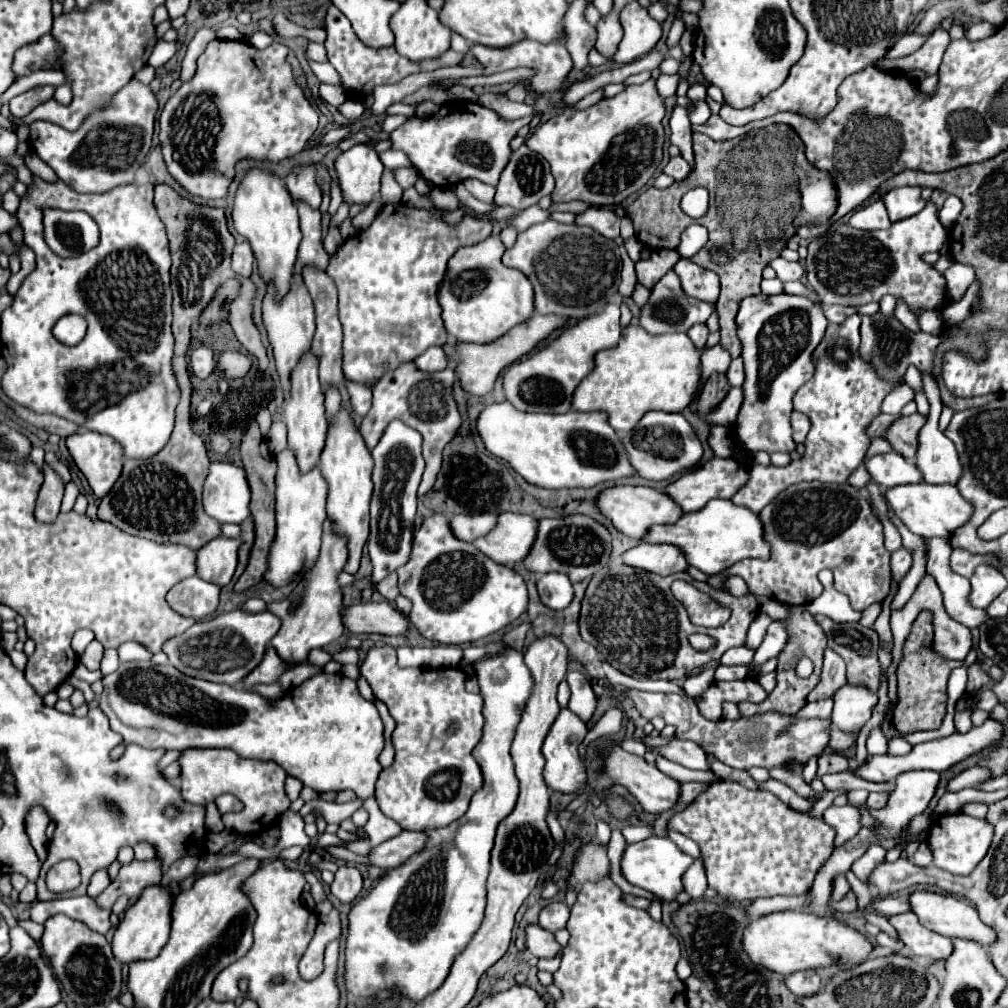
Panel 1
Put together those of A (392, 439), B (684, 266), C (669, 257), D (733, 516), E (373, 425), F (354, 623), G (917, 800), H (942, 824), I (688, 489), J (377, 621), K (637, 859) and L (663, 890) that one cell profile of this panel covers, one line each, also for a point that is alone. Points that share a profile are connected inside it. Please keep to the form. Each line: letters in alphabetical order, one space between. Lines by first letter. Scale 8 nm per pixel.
A
B
C
D
E
F J
G
H
I
K L

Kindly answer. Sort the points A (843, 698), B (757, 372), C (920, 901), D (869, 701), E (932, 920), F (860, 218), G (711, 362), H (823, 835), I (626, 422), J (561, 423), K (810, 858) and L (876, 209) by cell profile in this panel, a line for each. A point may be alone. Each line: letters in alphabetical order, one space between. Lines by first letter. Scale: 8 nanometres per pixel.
A D
B
C E
F L
G
H K
I
J

